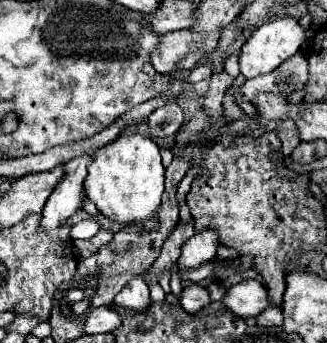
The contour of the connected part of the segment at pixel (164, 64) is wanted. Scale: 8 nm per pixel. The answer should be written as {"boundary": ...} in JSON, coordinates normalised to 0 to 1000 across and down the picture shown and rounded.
{"boundary":[[[581,85],[489,102],[483,137],[459,149],[465,195],[483,213],[538,207],[544,178],[581,155],[581,137],[593,137],[593,125],[606,125],[606,102],[593,102],[593,90]]]}

